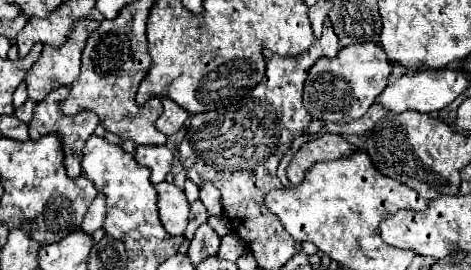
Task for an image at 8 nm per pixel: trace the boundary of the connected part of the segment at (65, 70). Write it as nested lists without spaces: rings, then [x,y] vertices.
[[[79,19],[73,23],[73,29],[71,33],[67,35],[69,39],[59,45],[59,47],[51,47],[51,45],[43,45],[43,51],[39,55],[39,59],[35,61],[33,69],[27,71],[25,75],[25,83],[27,83],[27,93],[31,99],[35,101],[41,101],[47,97],[49,91],[61,87],[61,85],[71,85],[77,77],[79,77],[79,63],[81,63],[81,51],[83,51],[83,45],[85,45],[85,37],[89,33],[93,33],[95,29],[99,27],[99,21],[95,19]]]

